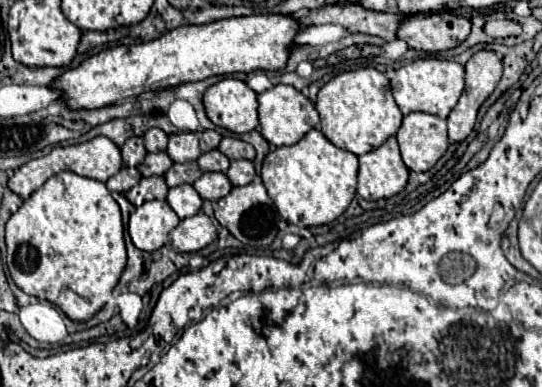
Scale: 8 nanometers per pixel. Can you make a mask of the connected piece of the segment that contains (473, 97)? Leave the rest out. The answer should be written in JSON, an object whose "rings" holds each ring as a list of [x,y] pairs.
{"rings":[[[477,51],[465,65],[465,91],[447,117],[449,139],[463,141],[475,127],[481,103],[491,95],[501,79],[501,59],[493,51]]]}

